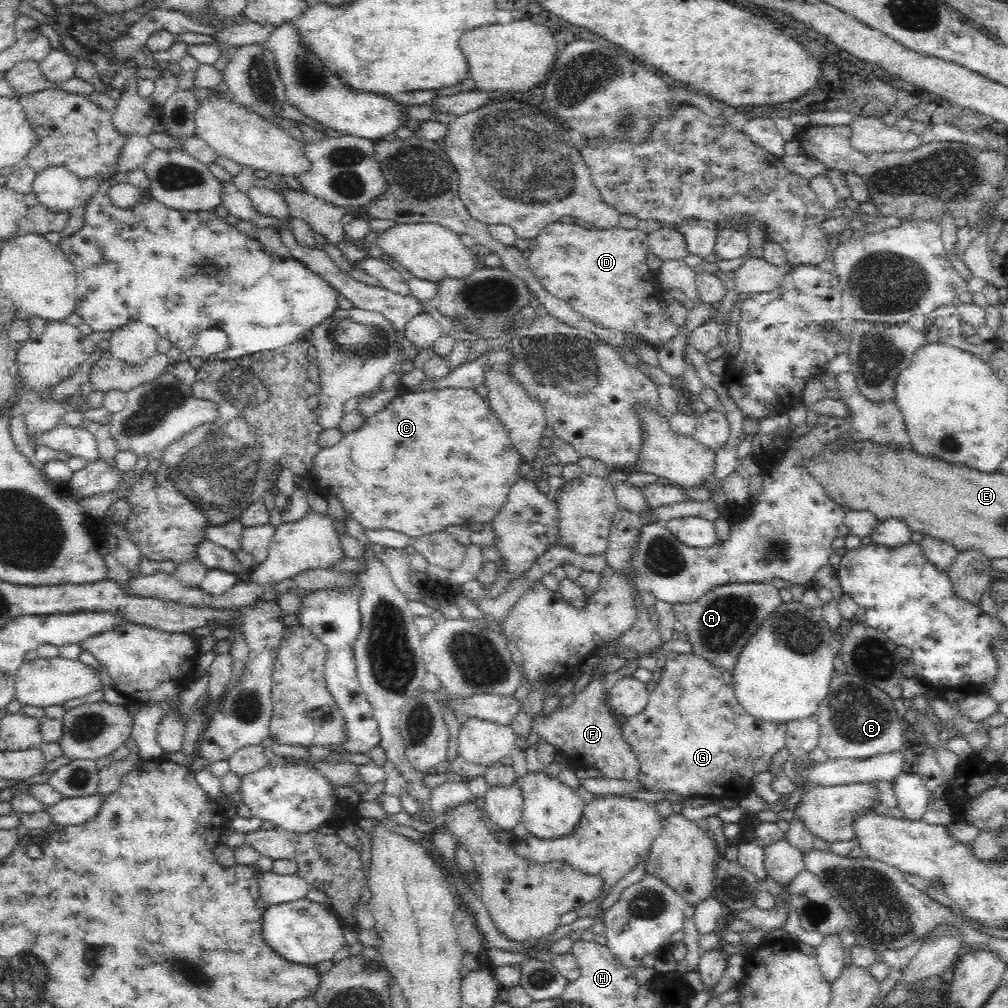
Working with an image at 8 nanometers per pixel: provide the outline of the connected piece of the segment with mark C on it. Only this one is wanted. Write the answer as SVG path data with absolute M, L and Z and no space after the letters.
M432 388L421 391L410 390L404 394L398 394L384 409L371 417L365 418L356 430L343 436L335 445L329 448L321 448L313 459L313 469L308 472L313 491L324 494L326 498L328 498L328 495L338 497L344 511L360 522L364 529L389 529L400 532L410 539L445 531L449 526L469 526L475 522L481 522L483 525L491 524L504 507L504 503L507 502L512 485L520 478L520 465L524 462L516 447L511 443L511 438L504 423L491 410L489 403L475 389L465 388Z

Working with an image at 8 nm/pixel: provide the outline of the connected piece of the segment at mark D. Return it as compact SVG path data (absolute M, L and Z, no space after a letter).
M552 223L545 226L535 238L536 247L528 253L530 270L543 284L544 290L567 302L596 326L596 331L612 328L622 332L634 332L648 340L651 346L665 345L680 330L668 312L658 307L662 292L658 290L656 274L646 264L649 254L648 235L640 229L622 227L599 231L585 229L574 223Z

